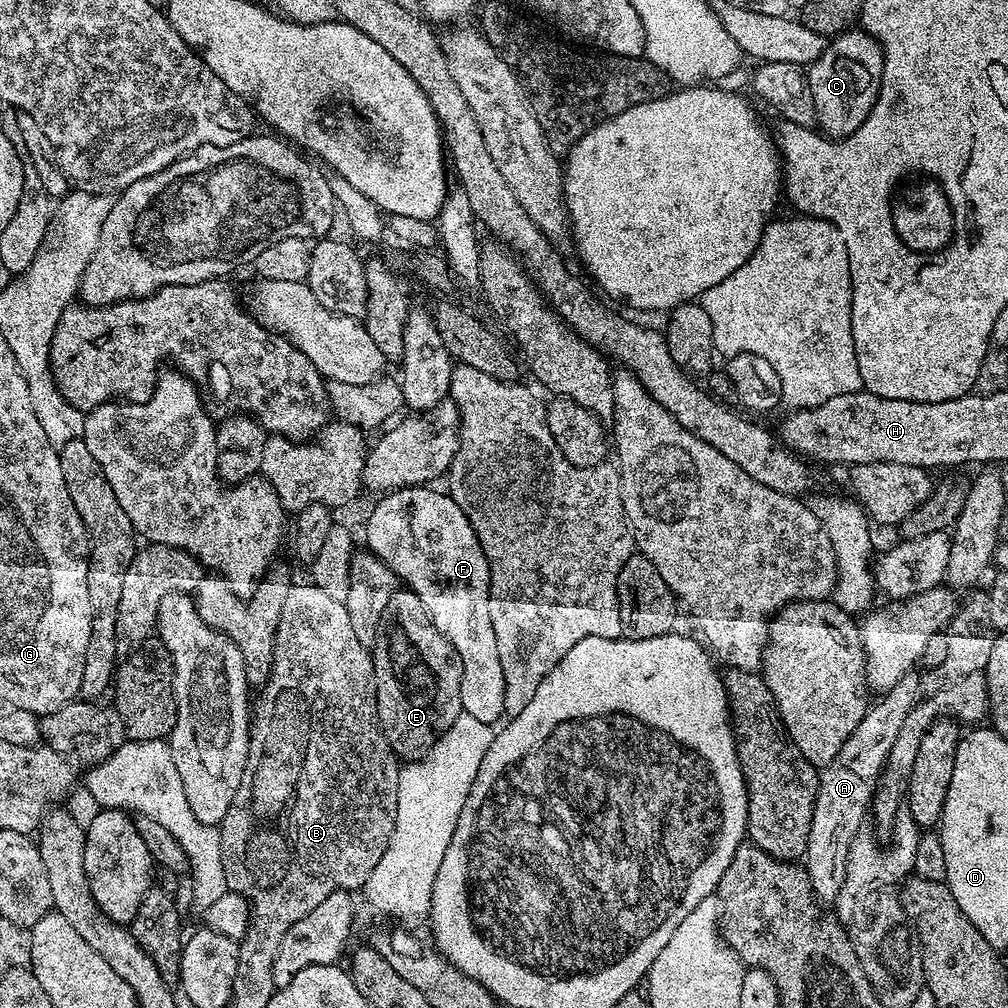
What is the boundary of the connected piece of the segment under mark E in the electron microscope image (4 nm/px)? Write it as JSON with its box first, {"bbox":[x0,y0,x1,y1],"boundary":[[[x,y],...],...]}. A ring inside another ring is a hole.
{"bbox":[371,590,462,757],"boundary":[[[397,590],[390,602],[386,602],[386,614],[382,616],[376,647],[371,649],[371,653],[376,675],[376,705],[380,729],[386,734],[388,745],[397,757],[415,757],[431,748],[462,714],[462,662],[454,646],[432,621],[432,615],[422,604],[422,598],[418,598],[418,594],[410,590]]]}

